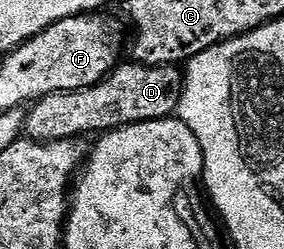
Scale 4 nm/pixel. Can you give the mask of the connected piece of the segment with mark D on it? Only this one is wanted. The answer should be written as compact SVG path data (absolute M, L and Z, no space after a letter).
M120 63L92 88L76 92L52 92L34 101L25 116L25 132L32 140L74 140L82 132L106 134L124 124L165 120L176 115L179 93L183 90L184 73L174 64Z

